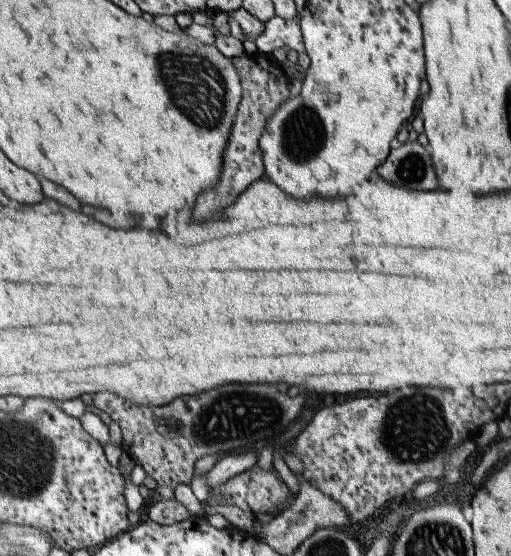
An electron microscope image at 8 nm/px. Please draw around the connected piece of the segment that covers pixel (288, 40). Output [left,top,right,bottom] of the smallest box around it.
[253,16,310,73]

